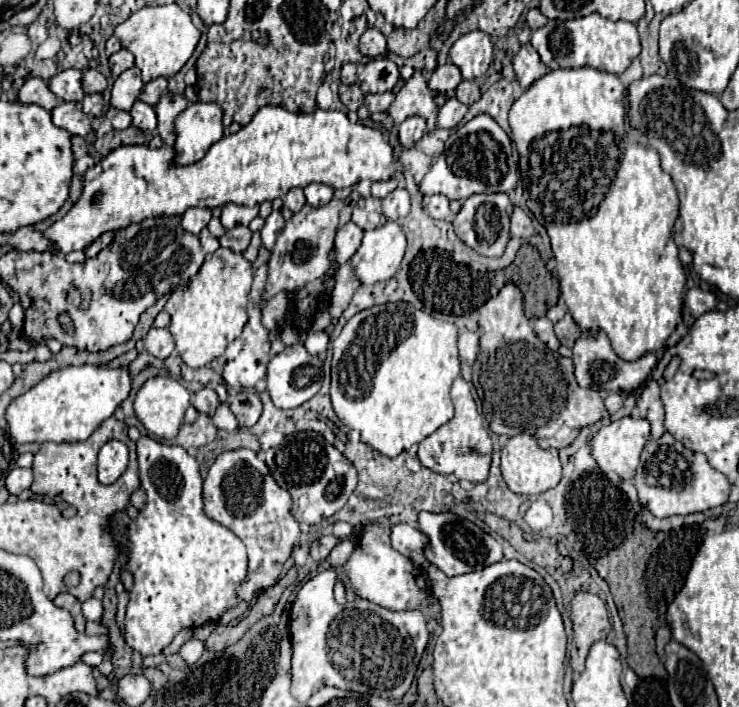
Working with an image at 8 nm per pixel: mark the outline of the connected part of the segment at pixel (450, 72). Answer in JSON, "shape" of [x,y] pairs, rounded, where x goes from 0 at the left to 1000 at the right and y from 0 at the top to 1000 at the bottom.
{"shape":[[[593,92],[590,100],[585,103],[582,115],[579,115],[579,123],[587,129],[587,132],[609,132],[620,123],[620,117],[625,115],[622,109],[622,100],[620,95],[614,92]]]}

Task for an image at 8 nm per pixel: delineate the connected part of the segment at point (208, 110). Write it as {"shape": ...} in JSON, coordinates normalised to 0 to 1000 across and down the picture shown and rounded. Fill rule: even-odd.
{"shape":[[[257,146],[238,168],[238,231],[271,228],[281,211],[303,194],[300,154],[295,146]]]}

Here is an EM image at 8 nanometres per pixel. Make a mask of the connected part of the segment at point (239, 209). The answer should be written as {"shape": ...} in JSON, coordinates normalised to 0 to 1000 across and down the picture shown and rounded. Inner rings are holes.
{"shape":[[[303,290],[300,293],[300,318],[303,324],[314,324],[319,318],[336,318],[344,307],[349,307],[349,293],[333,290]]]}

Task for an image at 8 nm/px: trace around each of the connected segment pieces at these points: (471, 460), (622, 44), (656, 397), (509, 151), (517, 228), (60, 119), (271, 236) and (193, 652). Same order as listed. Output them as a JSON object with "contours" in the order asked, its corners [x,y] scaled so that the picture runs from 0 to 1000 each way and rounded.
{"contours":[[[[620,533],[612,545],[612,567],[617,576],[614,590],[566,629],[566,649],[574,661],[590,669],[614,672],[620,680],[639,680],[641,686],[650,686],[663,675],[666,621],[655,604],[655,590],[647,584],[636,545],[625,533]]],[[[806,18],[771,30],[742,30],[736,38],[720,47],[717,61],[728,72],[731,83],[742,98],[798,92],[804,98],[839,106],[853,92],[853,86],[866,75],[866,52],[858,33],[823,30]]],[[[880,536],[871,545],[869,556],[861,564],[861,576],[863,576],[863,587],[869,593],[874,593],[882,604],[880,618],[893,621],[901,610],[899,607],[899,576],[896,576],[896,567],[893,567],[893,547],[885,536]]],[[[644,163],[639,171],[628,174],[625,180],[620,180],[604,199],[601,216],[587,228],[585,239],[576,245],[576,250],[568,259],[568,270],[574,276],[587,276],[587,273],[598,273],[606,281],[633,281],[641,273],[690,273],[693,267],[698,267],[701,259],[701,225],[696,222],[696,211],[693,211],[693,199],[690,194],[682,188],[682,182],[677,182],[677,177],[660,165],[660,163]]],[[[696,293],[696,301],[693,301],[693,324],[690,324],[693,335],[706,335],[706,338],[714,338],[723,332],[723,318],[720,318],[720,310],[704,296],[704,293]]],[[[81,146],[70,157],[70,171],[73,171],[76,180],[89,182],[95,191],[116,194],[124,185],[122,168],[111,157],[111,149],[108,146]]],[[[368,298],[365,307],[360,310],[352,332],[355,332],[355,349],[360,355],[368,355],[368,347],[373,344],[373,335],[379,332],[379,327],[384,324],[384,310],[382,310],[382,301],[379,298]]],[[[257,904],[257,907],[252,907],[252,909],[246,912],[244,929],[246,929],[254,941],[263,941],[263,938],[271,932],[273,921],[276,921],[276,909],[271,909],[271,907],[265,907],[265,904]]]]}

